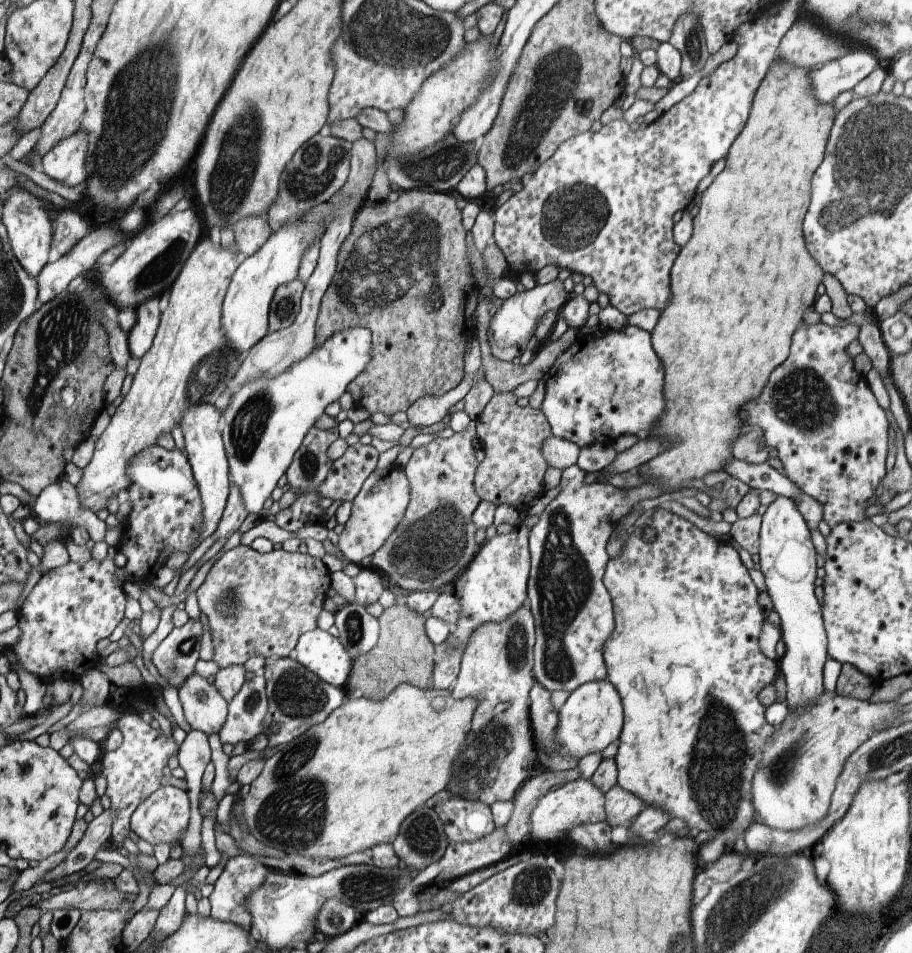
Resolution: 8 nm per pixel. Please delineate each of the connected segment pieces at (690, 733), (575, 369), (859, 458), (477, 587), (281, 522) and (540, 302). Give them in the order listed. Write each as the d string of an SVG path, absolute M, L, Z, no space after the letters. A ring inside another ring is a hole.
M660 506L660 507L656 507L656 508L655 508L655 509L654 509L654 510L652 510L652 511L650 511L650 512L648 512L648 513L646 513L646 514L645 514L645 515L644 515L644 516L643 516L643 517L642 517L642 518L640 518L640 519L639 519L639 520L640 520L640 522L638 522L638 524L636 524L636 528L634 528L634 526L633 526L633 528L632 528L632 529L631 529L631 530L634 530L634 532L632 532L632 536L630 536L630 531L629 531L629 536L628 536L628 538L627 538L627 539L626 539L626 542L624 542L624 548L622 548L622 552L620 552L620 554L618 554L618 556L616 556L616 558L610 558L610 562L608 562L608 564L607 564L607 565L606 565L606 574L604 574L604 576L603 576L603 583L604 583L604 584L605 584L605 585L606 585L606 588L607 588L607 589L608 589L608 592L610 592L610 596L611 596L611 601L612 601L612 602L613 602L613 613L614 613L614 618L616 618L616 628L614 628L614 632L612 632L612 634L611 634L611 635L610 635L610 636L609 636L609 637L608 637L608 638L607 638L607 639L606 639L606 642L605 642L605 643L604 643L604 646L603 646L603 653L604 653L604 656L603 656L603 657L604 657L604 660L605 660L605 667L606 667L606 668L607 668L607 679L608 679L608 680L609 680L609 681L610 681L610 682L611 682L611 683L612 683L612 684L613 684L613 685L614 685L614 686L615 686L615 687L616 687L616 690L618 690L618 692L619 692L619 694L620 694L620 696L621 696L621 701L622 701L622 704L623 704L623 713L624 713L624 720L623 720L623 729L622 729L622 730L621 730L621 735L620 735L620 736L619 736L619 747L618 747L618 750L617 750L617 753L616 753L616 756L615 756L615 761L616 761L616 764L617 764L617 783L618 783L618 784L619 784L619 785L620 785L620 786L621 786L621 787L622 787L622 788L624 788L624 790L625 790L625 791L630 791L630 792L633 792L633 793L634 793L634 794L635 794L635 795L636 795L636 796L637 796L637 797L638 797L638 798L639 798L639 799L642 799L642 800L643 800L643 801L644 801L644 802L645 802L645 803L646 803L646 804L647 804L647 806L650 806L650 805L654 805L654 806L657 806L657 807L662 807L662 808L663 808L663 809L666 809L666 810L669 810L669 811L670 811L670 812L672 812L672 818L673 818L673 817L676 817L676 816L678 816L678 817L680 817L680 818L684 818L684 820L685 820L685 821L686 821L686 820L688 820L688 826L690 826L690 828L696 828L696 830L700 830L700 832L709 832L709 834L710 834L710 836L713 836L713 839L710 839L710 840L712 840L712 841L714 841L714 842L716 842L716 843L720 843L720 844L721 844L721 845L723 845L723 848L724 848L724 852L726 852L726 853L727 853L727 852L728 852L728 851L734 851L734 848L735 848L735 847L736 847L736 846L740 846L740 845L741 845L741 844L737 844L737 841L736 841L736 839L737 839L737 836L738 836L738 835L739 835L739 834L740 834L740 833L742 833L742 832L744 832L744 833L745 833L745 832L746 832L746 831L747 831L747 828L748 828L748 827L749 827L749 824L750 824L750 823L752 823L752 822L754 822L754 816L755 816L755 810L754 810L754 807L753 807L753 804L752 804L752 797L751 797L751 786L752 786L752 784L751 784L751 782L752 782L752 781L753 781L753 778L754 778L754 777L755 777L755 774L756 774L756 773L757 773L757 768L758 768L758 767L759 767L759 764L760 764L760 763L761 763L761 760L762 760L762 755L761 755L761 750L762 750L762 747L763 747L763 746L764 746L764 743L767 743L767 740L768 740L768 739L771 739L771 736L772 736L772 735L773 735L773 734L774 734L774 731L775 731L775 726L773 726L773 725L770 725L770 724L769 724L769 723L768 723L768 722L767 722L767 721L766 721L766 715L764 715L764 713L765 713L765 710L766 710L766 708L765 708L765 707L764 707L764 706L763 706L763 705L762 705L762 704L761 704L761 703L760 703L760 701L758 701L758 693L759 693L759 692L760 692L760 691L761 691L761 690L762 690L762 689L763 689L763 688L764 688L764 687L765 687L765 686L768 686L768 685L769 685L769 684L770 684L770 683L773 683L773 682L774 682L774 679L775 679L775 678L776 678L776 675L777 675L777 672L778 672L778 671L779 671L779 663L778 663L778 662L777 662L777 661L776 661L776 660L770 660L770 659L769 659L769 658L768 658L768 657L767 657L767 656L764 656L764 653L763 653L763 652L762 652L762 651L761 651L761 650L760 650L760 647L759 647L759 636L760 636L760 633L761 633L761 630L762 630L762 629L763 629L763 624L764 624L764 623L765 623L765 621L766 621L766 620L765 620L765 618L764 618L764 615L763 615L763 614L762 614L762 609L761 609L761 608L760 608L760 605L759 605L759 604L758 604L758 599L757 599L757 596L758 596L758 595L759 595L759 591L758 591L758 588L757 588L757 587L756 587L756 586L755 586L755 585L754 585L754 582L753 582L753 581L752 581L752 579L750 579L750 574L749 574L749 573L748 573L748 569L747 569L747 568L746 568L746 566L744 566L744 564L743 564L743 563L742 563L742 561L740 561L740 556L739 556L739 555L738 555L738 552L737 552L737 551L736 551L736 550L735 550L735 549L734 549L734 548L733 548L733 547L732 547L732 546L731 546L731 545L730 545L730 544L729 544L729 543L728 543L728 542L722 542L722 541L719 541L719 540L717 540L717 539L716 539L716 537L713 537L713 536L711 536L711 535L710 535L710 534L708 534L708 533L706 533L706 532L704 532L704 531L702 531L702 530L701 530L701 529L698 529L698 527L696 527L696 526L695 526L695 525L694 525L694 524L693 524L693 523L692 523L692 522L690 522L690 521L688 521L688 520L686 520L686 519L684 519L684 518L680 518L680 516L677 516L677 515L676 515L676 514L672 514L672 512L670 512L670 511L669 511L669 510L668 510L668 509L663 509L663 508L662 508L662 507L661 507L661 506ZM647 526L650 526L650 527L652 527L652 528L654 528L654 530L656 530L656 532L657 532L657 536L656 536L656 540L655 540L655 541L654 541L654 542L650 542L650 543L648 543L648 542L644 542L644 540L640 540L640 538L642 538L642 533L643 533L643 532L644 532L644 529L645 529L645 528L646 528L646 527L647 527Z
M628 323L624 328L620 330L605 329L602 332L601 337L594 337L590 334L578 334L578 338L566 352L560 352L560 356L556 358L556 362L552 366L552 369L544 376L545 394L541 412L544 414L553 436L557 438L572 442L579 448L584 446L592 446L592 444L602 444L610 446L614 440L620 436L626 435L646 435L654 426L656 422L660 420L660 416L664 414L664 364L660 362L659 357L656 355L652 346L651 333L637 328L636 326Z
M853 323L844 326L800 324L792 338L790 356L780 368L776 368L776 372L772 372L760 400L752 400L752 404L744 404L740 410L740 420L746 424L745 428L762 428L767 447L776 448L779 452L786 476L796 482L802 493L822 504L822 518L830 528L840 523L864 520L868 499L874 495L887 473L889 421L848 354L848 344L858 339L859 328L858 324Z
M523 522L517 528L506 534L496 534L496 536L485 540L483 546L479 547L478 552L472 562L457 576L453 582L455 597L461 604L461 617L446 641L450 641L454 648L466 644L475 632L476 628L484 623L501 623L506 620L513 612L516 612L524 603L528 602L527 584L531 569L531 554L529 553L529 532Z
M313 427L308 432L304 440L303 447L296 452L295 461L288 468L287 480L290 488L298 490L298 498L292 502L288 509L281 510L276 515L275 524L288 530L290 532L297 532L303 526L315 524L316 522L322 523L325 511L319 505L322 499L319 488L322 483L327 480L334 462L330 458L330 448L336 440L339 440L339 430L337 428L330 428L329 430L319 430Z
M557 278L548 284L537 284L531 290L516 293L514 296L502 301L496 314L490 320L490 329L488 330L488 342L492 349L492 356L506 362L520 357L526 351L528 342L534 336L540 318L546 312L560 312L565 302L568 301L569 296L570 293L564 289L562 280Z

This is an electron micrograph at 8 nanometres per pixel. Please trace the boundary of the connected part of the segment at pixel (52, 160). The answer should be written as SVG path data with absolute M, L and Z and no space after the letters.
M77 131L75 135L56 144L41 160L39 169L69 187L76 186L86 181L88 176L84 170L87 149L86 132Z

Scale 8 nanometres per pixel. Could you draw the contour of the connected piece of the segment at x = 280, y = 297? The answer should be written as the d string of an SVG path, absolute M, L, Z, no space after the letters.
M296 278L278 289L271 303L270 332L279 332L294 324L296 316L300 313L305 286L300 278Z

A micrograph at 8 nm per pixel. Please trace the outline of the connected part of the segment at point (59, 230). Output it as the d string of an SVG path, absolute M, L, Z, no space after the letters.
M61 209L56 216L55 253L68 254L89 233L88 224L76 211Z

